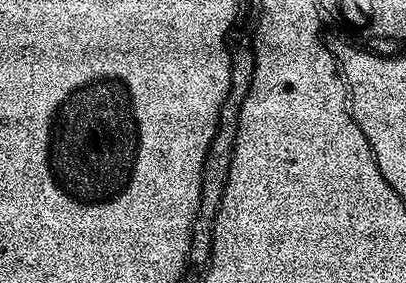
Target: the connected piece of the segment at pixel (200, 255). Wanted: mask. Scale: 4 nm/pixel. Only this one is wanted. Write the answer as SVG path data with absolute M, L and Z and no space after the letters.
M239 17L236 22L237 33L229 39L230 48L230 91L222 105L220 120L216 128L216 136L212 136L212 144L206 153L204 160L204 172L202 173L202 199L198 209L198 219L194 222L194 231L190 237L190 256L188 259L191 267L205 267L210 260L212 252L212 240L214 239L214 217L220 208L220 200L224 196L226 177L232 164L232 152L236 144L236 132L238 131L238 113L242 107L242 97L250 91L252 84L252 72L254 71L254 43L247 35L253 31L256 25L253 17Z

